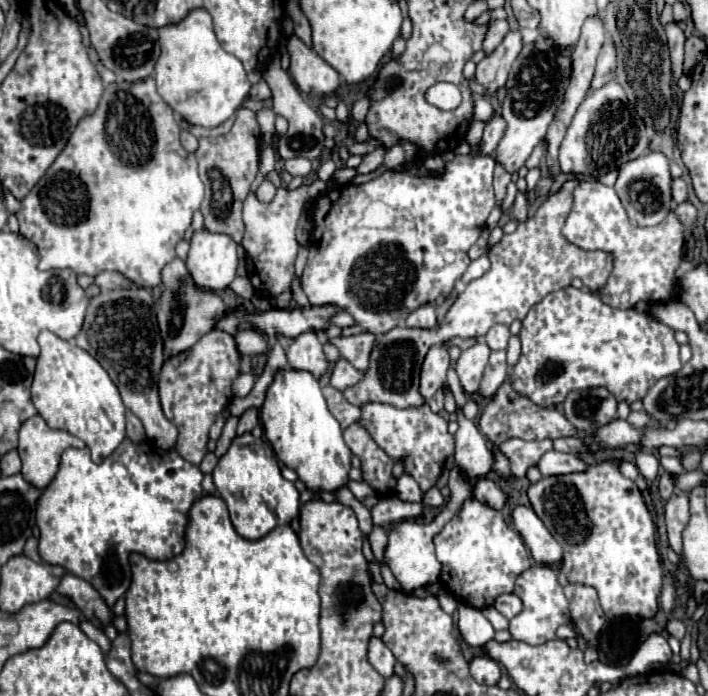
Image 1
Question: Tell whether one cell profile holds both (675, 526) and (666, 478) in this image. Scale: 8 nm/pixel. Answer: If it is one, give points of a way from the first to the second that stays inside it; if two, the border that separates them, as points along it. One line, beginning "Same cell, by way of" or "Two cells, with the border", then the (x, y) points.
Two cells, with the border (664, 504), (671, 499), (671, 496), (673, 496), (673, 490), (675, 490), (676, 487)

